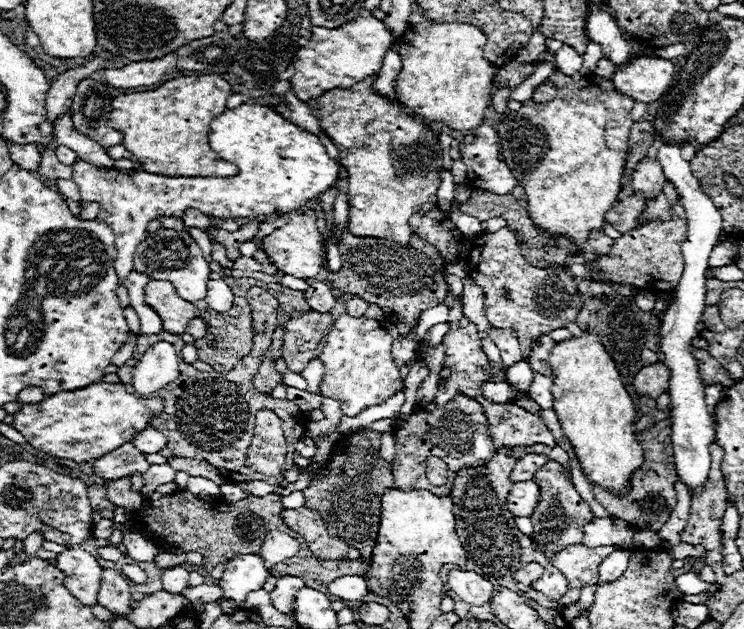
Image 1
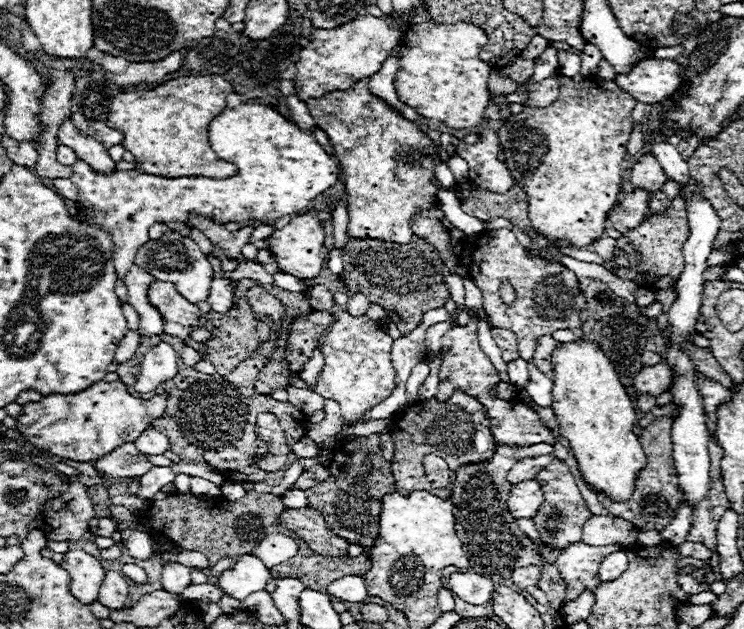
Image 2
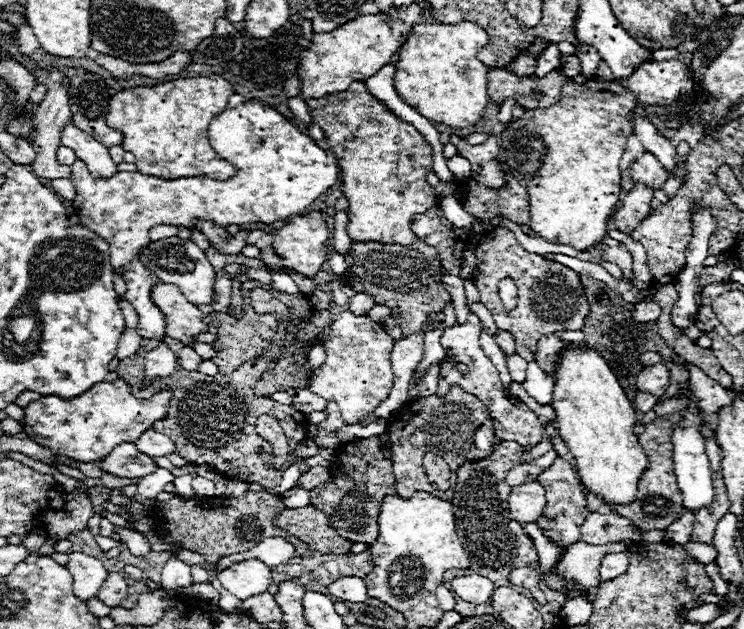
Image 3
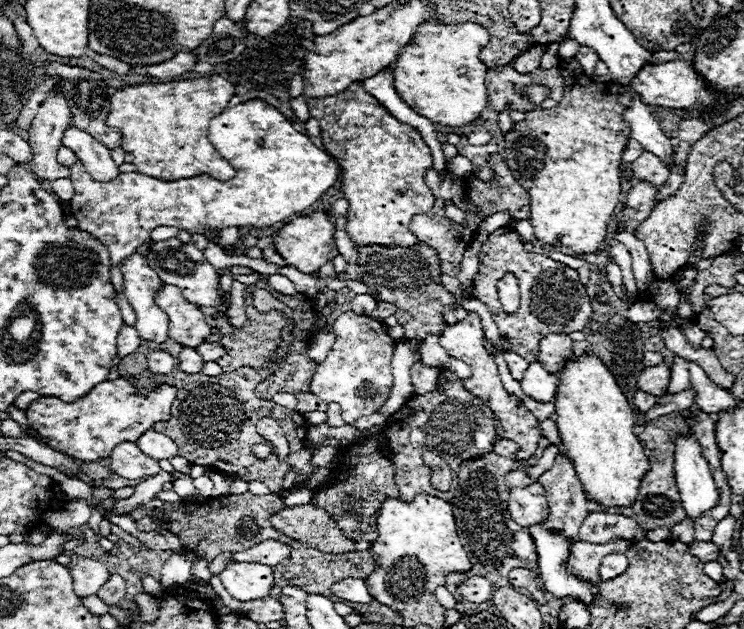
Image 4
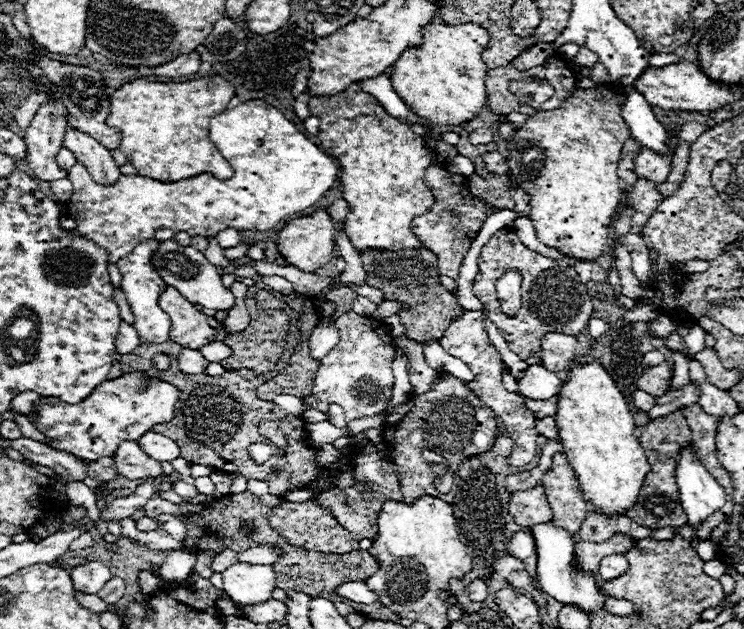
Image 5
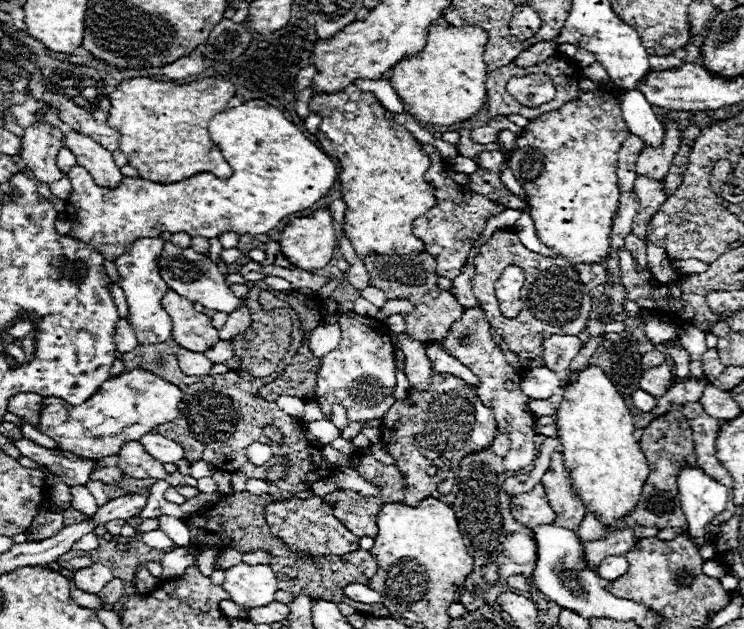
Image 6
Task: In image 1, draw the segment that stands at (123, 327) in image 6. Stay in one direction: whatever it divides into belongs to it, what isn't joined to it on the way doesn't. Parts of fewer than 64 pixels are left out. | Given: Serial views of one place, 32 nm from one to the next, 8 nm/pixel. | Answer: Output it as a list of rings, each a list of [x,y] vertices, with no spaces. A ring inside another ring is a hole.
[[[130,332],[130,338],[128,338],[126,346],[124,346],[122,350],[118,350],[118,352],[116,352],[116,356],[112,358],[112,362],[110,362],[110,364],[114,364],[114,366],[122,366],[122,364],[126,364],[126,362],[130,360],[132,352],[134,352],[134,346],[136,346],[136,338],[138,338],[138,336]]]

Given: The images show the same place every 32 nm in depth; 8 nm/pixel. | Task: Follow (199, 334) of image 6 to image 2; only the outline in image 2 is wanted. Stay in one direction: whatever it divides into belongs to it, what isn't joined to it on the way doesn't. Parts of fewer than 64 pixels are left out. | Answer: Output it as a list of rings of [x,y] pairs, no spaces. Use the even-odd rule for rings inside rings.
[[[152,282],[148,286],[148,302],[162,314],[164,332],[182,340],[190,336],[190,328],[196,326],[202,316],[198,306],[182,298],[176,286],[170,282]]]

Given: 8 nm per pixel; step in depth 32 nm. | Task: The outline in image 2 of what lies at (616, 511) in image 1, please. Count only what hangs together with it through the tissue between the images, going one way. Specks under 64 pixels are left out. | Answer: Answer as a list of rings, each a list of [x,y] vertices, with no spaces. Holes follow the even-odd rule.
[[[658,418],[654,420],[640,436],[640,444],[646,454],[646,466],[644,470],[638,472],[638,478],[634,482],[634,494],[628,502],[614,502],[606,494],[596,492],[598,500],[602,506],[618,518],[624,518],[632,522],[638,530],[662,530],[670,518],[674,516],[678,502],[680,502],[680,492],[678,492],[678,480],[676,480],[676,470],[674,470],[674,460],[672,460],[672,442],[670,442],[670,430],[672,430],[672,418]]]

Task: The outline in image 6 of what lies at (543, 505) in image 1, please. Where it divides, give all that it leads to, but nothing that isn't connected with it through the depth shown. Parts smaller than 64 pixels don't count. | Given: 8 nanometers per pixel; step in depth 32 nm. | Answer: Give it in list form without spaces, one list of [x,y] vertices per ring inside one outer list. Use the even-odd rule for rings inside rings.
[[[562,452],[552,454],[552,462],[548,472],[542,476],[542,486],[546,488],[548,502],[556,512],[556,526],[566,526],[568,530],[578,530],[580,522],[586,518],[586,504],[572,492],[570,472],[564,466]]]

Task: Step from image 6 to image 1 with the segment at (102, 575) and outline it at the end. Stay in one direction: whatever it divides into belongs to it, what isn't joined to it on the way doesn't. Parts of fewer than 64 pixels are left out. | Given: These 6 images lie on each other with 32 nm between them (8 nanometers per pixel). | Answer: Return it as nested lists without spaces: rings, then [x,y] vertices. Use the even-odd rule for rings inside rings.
[[[66,548],[52,560],[58,570],[64,572],[64,586],[86,606],[96,606],[96,594],[100,588],[102,568],[94,556],[82,548]]]

